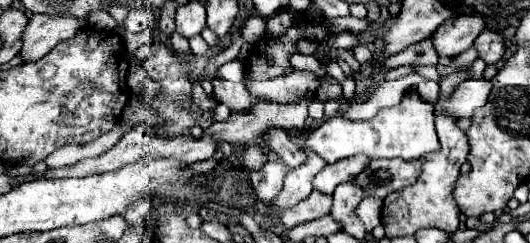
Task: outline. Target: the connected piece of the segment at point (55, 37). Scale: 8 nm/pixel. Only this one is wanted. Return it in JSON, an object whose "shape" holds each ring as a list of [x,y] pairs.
{"shape":[[[29,16],[29,24],[23,32],[23,46],[19,56],[23,62],[39,60],[43,54],[47,54],[55,44],[63,42],[65,38],[71,38],[85,20],[75,20],[71,16]]]}

